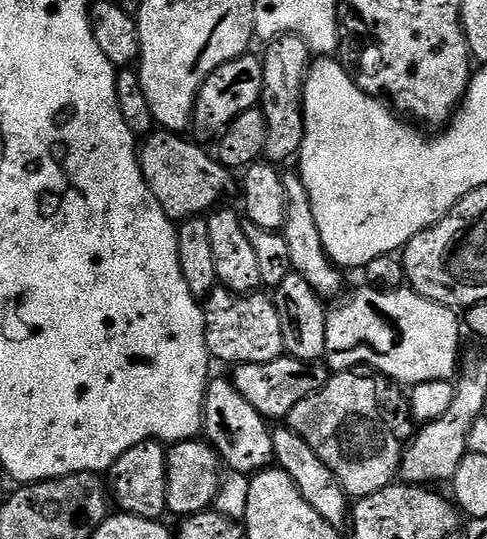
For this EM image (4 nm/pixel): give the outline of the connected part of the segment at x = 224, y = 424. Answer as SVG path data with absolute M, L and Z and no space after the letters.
M215 377L206 387L204 416L202 417L204 438L217 450L219 458L231 471L253 476L259 470L268 470L275 465L272 430L271 427L266 426L269 426L267 419L262 418L260 412L256 412L256 408L252 408L252 404L248 404L248 400L244 400L244 396L240 396L240 392L236 392L233 381L226 379L225 382L224 379Z

